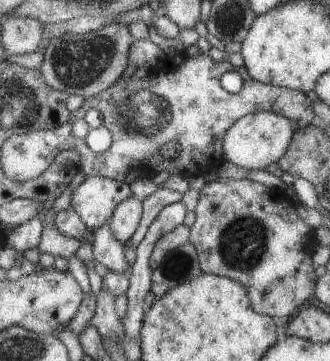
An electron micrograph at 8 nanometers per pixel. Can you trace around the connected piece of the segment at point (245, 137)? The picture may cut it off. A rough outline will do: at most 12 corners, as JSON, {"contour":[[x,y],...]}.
{"contour":[[242,116],[226,130],[222,156],[249,170],[278,162],[294,136],[288,118]]}

